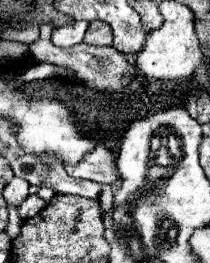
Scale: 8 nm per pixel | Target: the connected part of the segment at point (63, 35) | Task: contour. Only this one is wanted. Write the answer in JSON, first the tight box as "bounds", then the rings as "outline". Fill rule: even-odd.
{"bounds":[52,21,88,47],"outline":[[[72,21],[70,25],[64,25],[64,27],[58,27],[52,31],[52,43],[58,47],[78,45],[78,43],[82,43],[86,29],[88,29],[86,21]]]}

